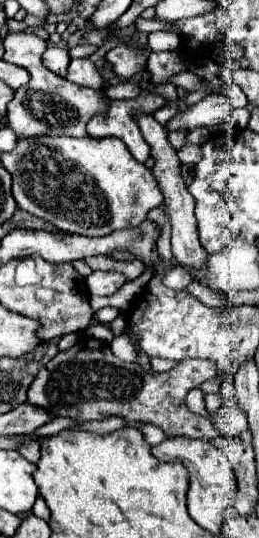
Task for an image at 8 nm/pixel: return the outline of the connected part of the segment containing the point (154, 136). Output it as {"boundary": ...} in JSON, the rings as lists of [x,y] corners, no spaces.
{"boundary":[[[137,116],[137,122],[141,126],[141,132],[147,140],[147,144],[151,146],[151,156],[155,158],[155,166],[153,166],[153,176],[157,180],[157,186],[163,194],[163,202],[161,206],[165,206],[165,214],[171,222],[171,252],[173,256],[181,262],[181,264],[191,264],[193,268],[199,268],[199,264],[203,264],[203,256],[207,254],[199,242],[199,234],[197,234],[197,220],[193,216],[193,198],[189,196],[187,192],[187,186],[181,178],[181,172],[179,172],[179,158],[175,154],[175,150],[171,148],[171,144],[167,142],[167,134],[165,134],[165,128],[153,118],[153,116]]]}

